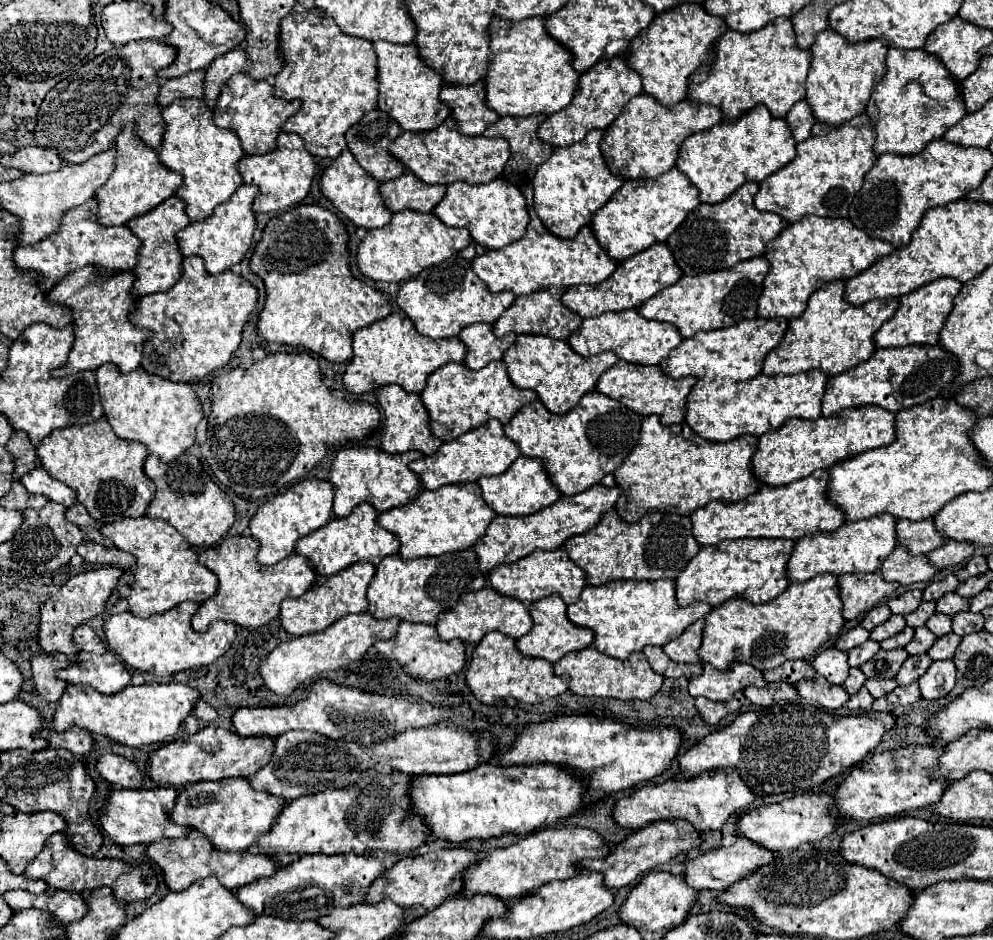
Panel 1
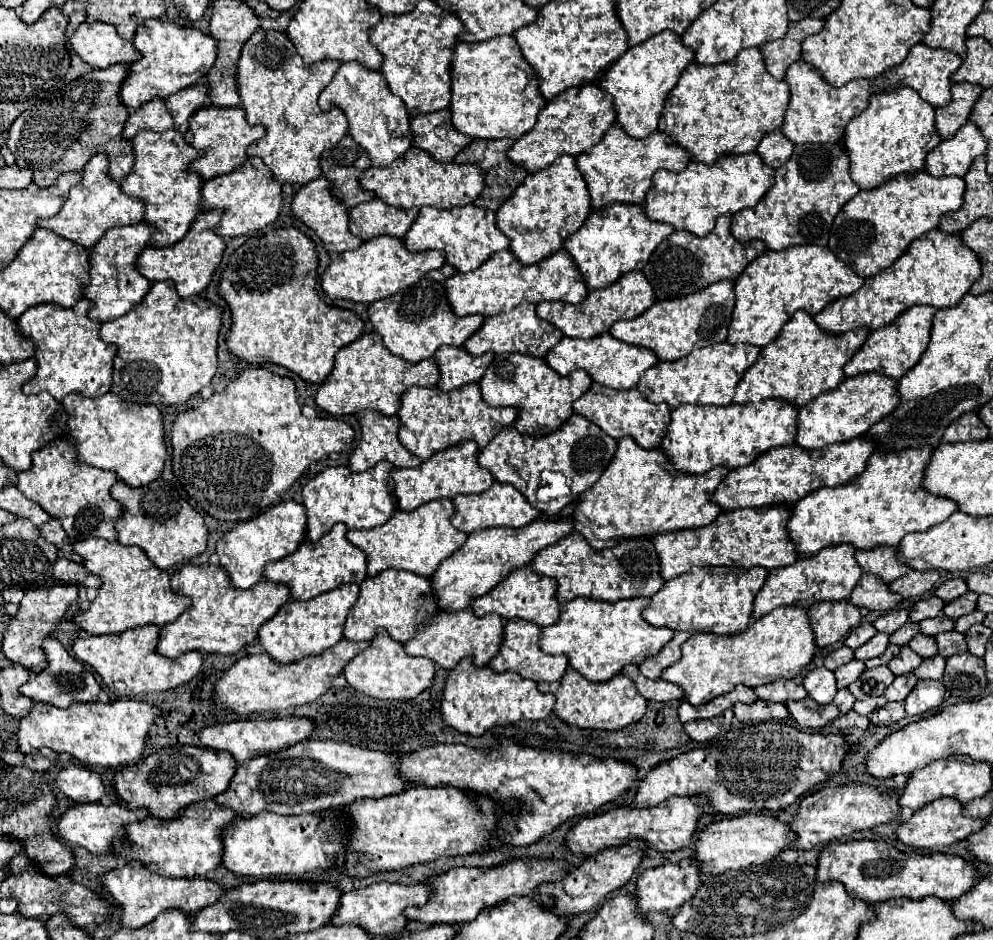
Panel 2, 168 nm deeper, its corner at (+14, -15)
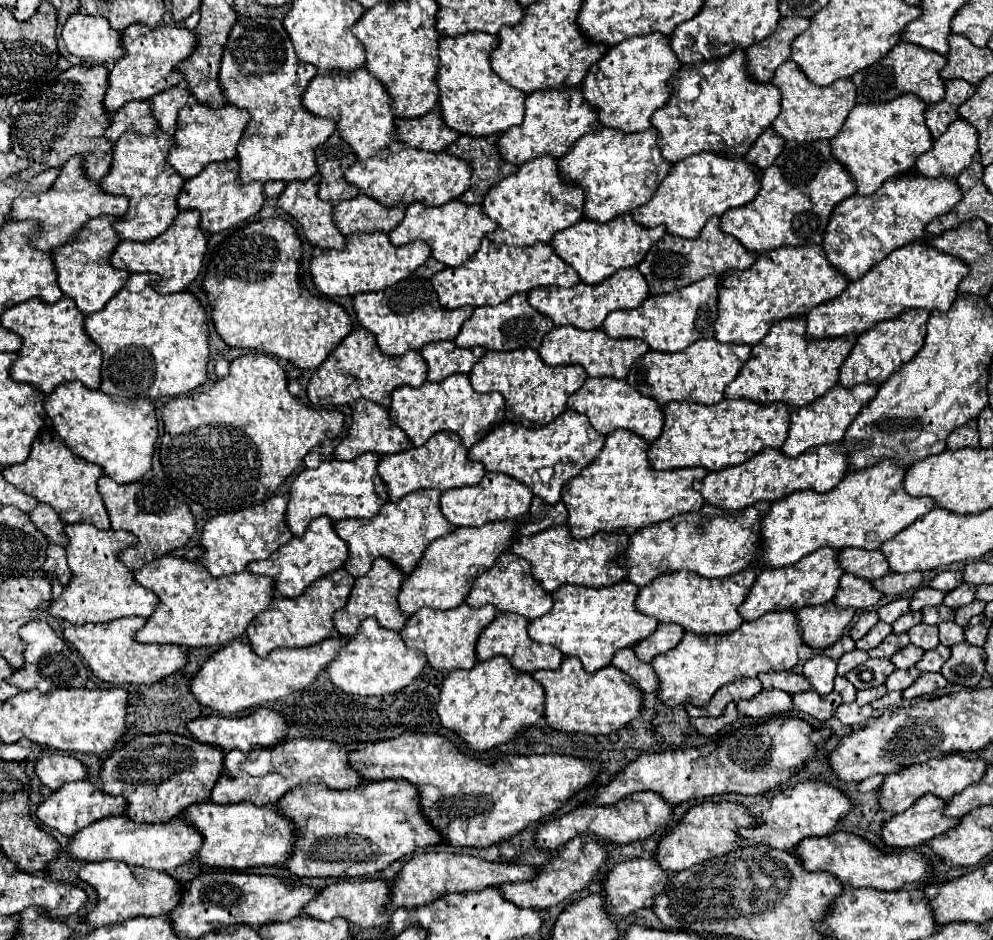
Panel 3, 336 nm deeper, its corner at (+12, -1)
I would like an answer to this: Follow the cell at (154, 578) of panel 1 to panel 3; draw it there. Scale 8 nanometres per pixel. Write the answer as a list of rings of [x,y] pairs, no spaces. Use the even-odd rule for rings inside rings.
[[[89,523],[65,525],[65,535],[69,539],[65,551],[73,579],[69,581],[69,585],[65,585],[59,599],[51,601],[47,609],[49,615],[59,617],[73,625],[109,623],[119,617],[131,615],[151,617],[151,613],[159,605],[157,595],[143,589],[141,585],[135,585],[133,573],[123,563],[117,561],[117,553],[135,543],[135,535],[115,529],[99,531]]]

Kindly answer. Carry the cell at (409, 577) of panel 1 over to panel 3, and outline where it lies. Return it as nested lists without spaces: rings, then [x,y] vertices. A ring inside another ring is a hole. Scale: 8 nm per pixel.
[[[383,557],[375,559],[373,565],[371,565],[371,571],[355,581],[347,605],[341,611],[337,611],[335,617],[333,617],[333,625],[339,631],[339,635],[341,637],[355,635],[357,629],[359,629],[359,623],[367,617],[375,617],[379,621],[379,625],[385,627],[385,629],[401,631],[403,625],[405,625],[405,615],[397,609],[397,593],[401,589],[403,579],[405,579],[405,575],[397,567],[393,567],[391,561],[387,561]]]

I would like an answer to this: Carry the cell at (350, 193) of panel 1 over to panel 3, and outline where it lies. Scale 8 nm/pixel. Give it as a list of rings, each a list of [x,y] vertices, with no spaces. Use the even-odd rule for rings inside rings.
[[[319,175],[307,179],[307,181],[291,181],[285,191],[277,199],[277,207],[281,207],[285,213],[289,213],[299,227],[303,229],[303,237],[321,249],[343,249],[345,237],[335,229],[333,225],[333,205],[327,201],[321,201],[317,197],[317,185],[319,185]]]

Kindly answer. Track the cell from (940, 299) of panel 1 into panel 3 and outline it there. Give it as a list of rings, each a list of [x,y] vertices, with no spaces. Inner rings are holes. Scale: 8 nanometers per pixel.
[[[907,311],[903,317],[895,321],[883,321],[883,325],[875,325],[869,329],[869,333],[863,333],[857,337],[857,345],[853,347],[851,355],[841,367],[839,373],[839,385],[843,387],[855,387],[861,383],[881,385],[901,369],[907,361],[911,361],[925,341],[925,325],[927,325],[929,313],[927,311]]]

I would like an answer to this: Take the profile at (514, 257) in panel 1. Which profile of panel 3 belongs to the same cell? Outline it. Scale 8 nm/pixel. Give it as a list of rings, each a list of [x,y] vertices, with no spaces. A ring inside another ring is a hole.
[[[483,239],[477,253],[469,257],[461,267],[455,269],[443,269],[431,277],[433,289],[439,297],[439,303],[445,305],[445,309],[457,309],[457,307],[481,307],[481,305],[499,305],[507,301],[515,293],[529,293],[535,287],[573,287],[579,283],[579,275],[571,265],[561,261],[551,245],[547,243],[535,243],[533,247],[507,247],[501,243],[495,243],[491,239]]]

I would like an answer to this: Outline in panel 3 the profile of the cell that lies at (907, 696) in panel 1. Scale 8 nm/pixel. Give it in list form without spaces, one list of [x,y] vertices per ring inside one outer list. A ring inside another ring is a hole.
[[[891,691],[891,693],[887,693],[885,697],[873,701],[871,705],[873,705],[873,709],[885,709],[885,707],[895,707],[895,705],[899,705],[901,699],[903,699],[903,697],[901,697],[899,691]]]

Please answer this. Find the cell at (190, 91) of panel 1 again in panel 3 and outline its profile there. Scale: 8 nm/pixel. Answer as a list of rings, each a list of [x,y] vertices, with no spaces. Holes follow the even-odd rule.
[[[131,101],[123,105],[111,119],[111,125],[105,129],[105,139],[115,143],[121,133],[153,133],[157,129],[155,119],[151,117],[151,103],[149,101]]]

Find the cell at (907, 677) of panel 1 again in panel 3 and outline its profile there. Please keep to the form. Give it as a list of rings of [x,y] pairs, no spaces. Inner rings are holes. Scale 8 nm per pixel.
[[[911,667],[911,669],[907,669],[907,671],[899,671],[899,669],[897,669],[897,671],[885,681],[885,687],[887,687],[889,691],[903,691],[903,689],[907,689],[909,685],[913,685],[919,675],[921,675],[921,671],[919,671],[917,667]]]

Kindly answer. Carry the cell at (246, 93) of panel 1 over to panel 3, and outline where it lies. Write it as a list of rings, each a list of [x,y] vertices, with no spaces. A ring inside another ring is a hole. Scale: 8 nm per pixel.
[[[187,103],[177,117],[177,131],[173,135],[175,149],[169,151],[167,163],[183,177],[191,179],[199,175],[199,171],[211,163],[211,161],[227,161],[237,155],[235,147],[239,143],[239,137],[243,135],[243,127],[249,121],[249,113],[245,109],[239,109],[235,105],[223,105],[221,109],[211,109],[207,105],[199,103]]]

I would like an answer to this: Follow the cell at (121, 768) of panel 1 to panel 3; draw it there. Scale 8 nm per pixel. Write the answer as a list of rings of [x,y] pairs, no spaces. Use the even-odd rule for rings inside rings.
[[[47,751],[47,753],[41,753],[37,757],[35,775],[39,777],[39,781],[47,789],[55,791],[63,783],[85,779],[87,777],[87,767],[81,761],[77,761],[75,757],[67,755],[67,753]]]

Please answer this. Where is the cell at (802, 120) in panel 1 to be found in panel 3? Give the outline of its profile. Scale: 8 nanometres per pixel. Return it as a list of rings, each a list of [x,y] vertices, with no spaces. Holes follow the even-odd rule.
[[[767,129],[755,141],[755,145],[747,151],[745,161],[751,163],[751,165],[755,165],[757,169],[767,169],[775,161],[775,157],[783,151],[783,145],[785,145],[785,141],[781,141],[781,137],[777,137],[773,133],[773,129]]]

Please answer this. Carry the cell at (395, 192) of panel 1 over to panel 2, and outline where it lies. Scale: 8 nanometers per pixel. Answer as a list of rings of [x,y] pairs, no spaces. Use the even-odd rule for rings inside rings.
[[[373,199],[349,209],[351,217],[351,233],[361,237],[363,241],[373,239],[377,235],[395,235],[403,237],[413,225],[419,209],[401,209],[389,207],[381,203],[381,199]]]

